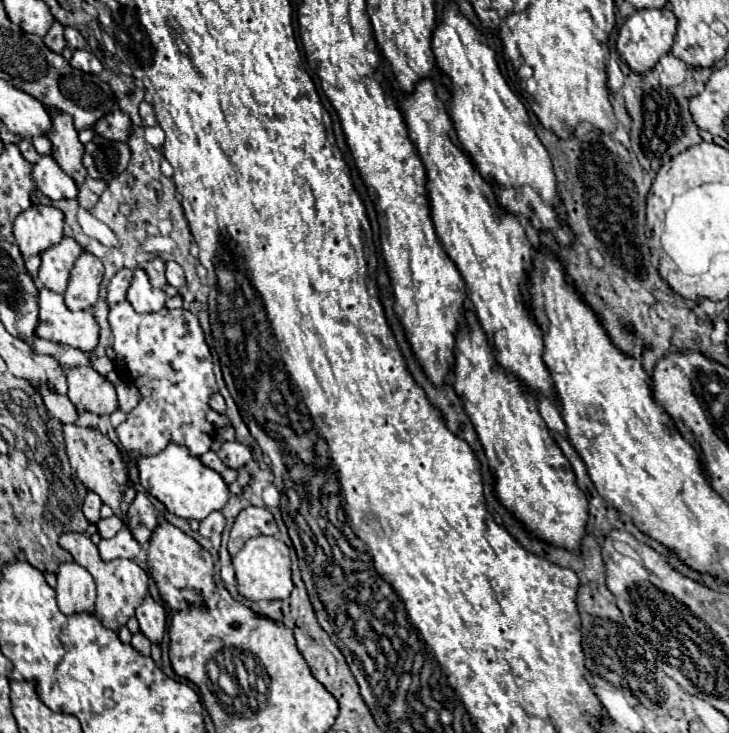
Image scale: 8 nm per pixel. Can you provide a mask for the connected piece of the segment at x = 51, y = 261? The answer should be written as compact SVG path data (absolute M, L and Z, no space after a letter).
M64 237L58 245L42 253L38 281L54 293L64 293L74 261L80 255L82 255L82 247L72 237Z

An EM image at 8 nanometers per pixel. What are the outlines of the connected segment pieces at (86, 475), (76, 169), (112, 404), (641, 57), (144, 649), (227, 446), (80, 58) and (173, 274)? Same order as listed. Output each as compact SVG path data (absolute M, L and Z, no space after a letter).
M72 423L62 425L62 435L64 435L68 461L70 461L72 469L76 471L76 477L80 479L80 483L86 487L86 491L100 495L102 503L110 505L118 517L126 519L126 509L122 507L122 493L126 491L128 469L126 469L124 461L120 459L120 453L114 447L114 443L108 437L104 437L102 433L98 433L96 429L78 427Z
M64 113L54 115L48 139L52 141L52 157L56 159L56 163L66 175L70 175L76 181L76 185L82 185L82 181L86 179L86 169L82 165L84 145L78 141L78 131L74 129L72 117Z
M78 367L68 373L68 399L78 413L90 411L94 415L110 415L118 409L116 389L96 369Z
M666 7L664 9L640 9L640 11L634 11L618 31L616 47L618 47L620 57L628 63L628 67L634 73L650 71L658 63L658 59L670 51L672 39L676 35L676 25L678 25L678 21L674 17L674 13L670 9L666 9Z
M136 633L134 637L132 637L132 643L130 643L140 655L150 655L150 647L152 647L152 643L142 635L142 633Z
M230 441L230 443L222 443L218 457L222 459L224 465L228 465L232 469L240 469L252 459L252 453L246 445L242 445L238 441Z
M84 49L74 51L74 55L70 59L70 65L74 69L94 73L94 75L100 75L100 71L102 71L102 63L98 61L98 57L94 53L90 53L90 51L84 51Z
M168 261L166 263L166 279L168 279L168 285L172 285L176 289L184 287L184 283L186 283L184 271L182 271L182 267L176 261Z

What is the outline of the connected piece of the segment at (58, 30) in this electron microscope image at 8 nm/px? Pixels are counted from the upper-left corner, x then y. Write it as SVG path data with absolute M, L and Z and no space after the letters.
M54 21L50 31L46 33L44 37L44 43L54 51L54 53L62 53L62 49L66 47L66 41L64 41L64 27L60 21Z

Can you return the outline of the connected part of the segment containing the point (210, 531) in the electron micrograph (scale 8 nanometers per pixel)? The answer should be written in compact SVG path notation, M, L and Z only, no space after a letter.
M214 511L214 513L210 513L210 515L200 523L200 531L198 531L198 533L200 533L202 537L212 537L212 535L216 535L216 533L222 533L224 525L226 525L224 515L222 515L220 511Z

